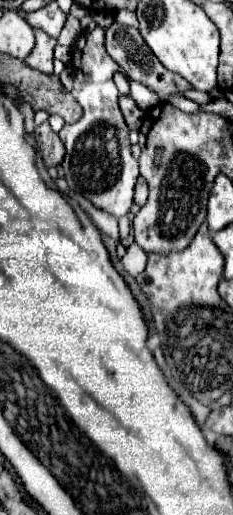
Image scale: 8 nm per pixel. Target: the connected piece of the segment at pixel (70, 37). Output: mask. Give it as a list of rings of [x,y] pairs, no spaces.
[[[68,16],[66,18],[66,24],[64,24],[64,30],[60,34],[60,44],[64,46],[72,46],[72,42],[82,34],[82,28],[80,28],[80,20],[74,18],[74,16]]]

